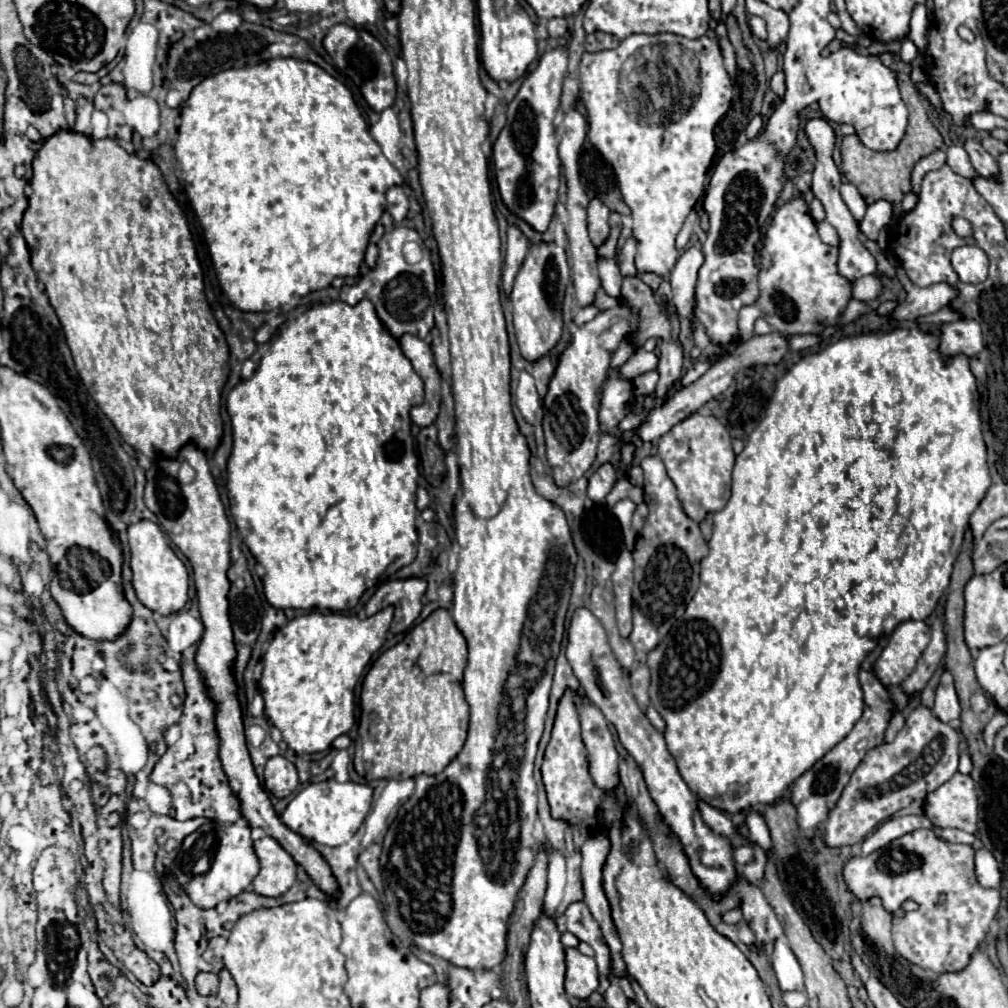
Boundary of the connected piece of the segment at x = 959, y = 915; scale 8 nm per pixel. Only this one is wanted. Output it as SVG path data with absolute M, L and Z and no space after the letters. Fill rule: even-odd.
M915 830L869 856L851 858L845 864L843 878L853 896L859 900L879 896L891 914L901 908L901 902L915 900L919 904L917 912L893 916L895 950L911 964L937 974L959 972L985 940L1001 900L999 890L979 886L973 858L975 850L967 844L945 842L933 830ZM939 894L945 894L943 904L937 904Z

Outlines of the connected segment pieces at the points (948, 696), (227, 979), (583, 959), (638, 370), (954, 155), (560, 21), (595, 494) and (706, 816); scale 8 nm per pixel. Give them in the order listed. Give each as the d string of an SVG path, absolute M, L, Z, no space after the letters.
M947 670L943 672L939 688L935 692L933 712L943 722L951 722L951 720L959 718L959 698L957 698L957 692L953 686L953 676Z
M221 970L221 972L219 972L219 980L221 980L221 984L219 984L217 996L219 996L227 1006L235 1006L239 994L237 994L237 986L235 986L229 970Z
M567 948L567 976L565 992L579 1000L589 998L599 988L599 972L595 958L581 954L577 948Z
M637 348L635 356L627 364L623 364L621 372L623 372L623 378L633 380L635 376L641 376L645 372L657 370L657 364L659 364L659 358L653 352L645 352L643 348Z
M951 146L947 150L947 164L959 176L965 176L965 178L975 178L977 176L977 172L973 170L971 160L969 160L969 156L967 156L963 146Z
M551 18L547 22L547 30L549 30L549 36L551 38L565 36L565 32L567 32L567 20L565 18Z
M603 464L589 480L589 488L587 488L587 496L593 502L603 502L605 496L611 492L613 484L617 480L617 472L611 464Z
M699 800L699 810L701 810L701 816L703 816L703 822L715 832L715 834L723 834L723 836L731 836L735 832L735 826L733 822L717 808L709 806L707 802Z

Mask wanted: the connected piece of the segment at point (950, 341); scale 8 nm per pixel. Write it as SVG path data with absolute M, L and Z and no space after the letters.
M959 320L951 324L941 326L941 354L943 356L955 356L955 354L965 354L965 356L975 356L979 354L985 344L983 344L983 334L981 326L975 320Z

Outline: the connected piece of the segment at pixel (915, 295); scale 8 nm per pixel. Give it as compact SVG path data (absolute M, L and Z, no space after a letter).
M895 266L895 272L907 292L907 298L897 306L897 310L893 314L893 318L897 318L897 320L915 320L919 316L939 312L941 308L947 308L959 296L959 290L951 284L939 282L939 284L933 284L927 288L919 288L919 286L911 284L911 280L907 280L907 274L903 272L901 266L899 268Z

